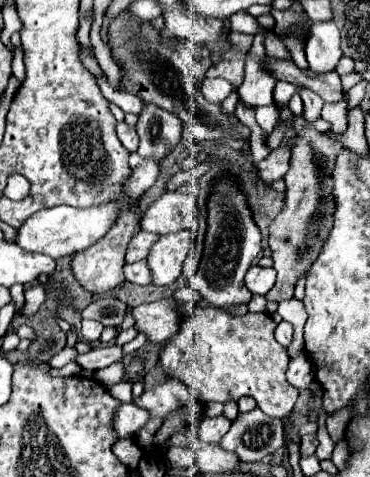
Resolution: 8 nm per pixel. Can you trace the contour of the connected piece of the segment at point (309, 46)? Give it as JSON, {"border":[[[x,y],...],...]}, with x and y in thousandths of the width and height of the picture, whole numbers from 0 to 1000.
{"border":[[[900,42],[841,50],[841,75],[824,92],[824,113],[835,143],[846,151],[895,151],[922,126],[916,101],[916,63]]]}

